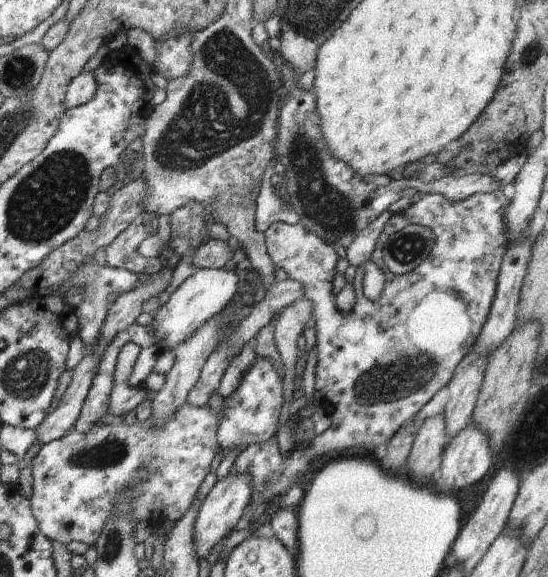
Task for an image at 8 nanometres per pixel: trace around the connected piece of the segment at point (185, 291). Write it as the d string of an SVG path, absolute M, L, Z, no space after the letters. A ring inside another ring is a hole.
M201 268L195 271L187 281L171 294L167 303L162 305L153 315L153 331L155 341L162 352L173 351L179 343L189 339L205 321L219 315L222 310L233 300L239 290L239 278L233 271L219 268Z

